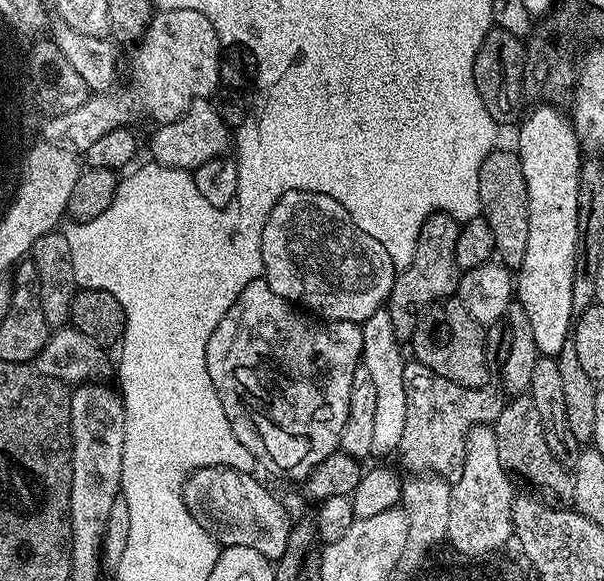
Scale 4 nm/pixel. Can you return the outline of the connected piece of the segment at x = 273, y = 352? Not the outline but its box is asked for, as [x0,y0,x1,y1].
[205,279,363,482]

